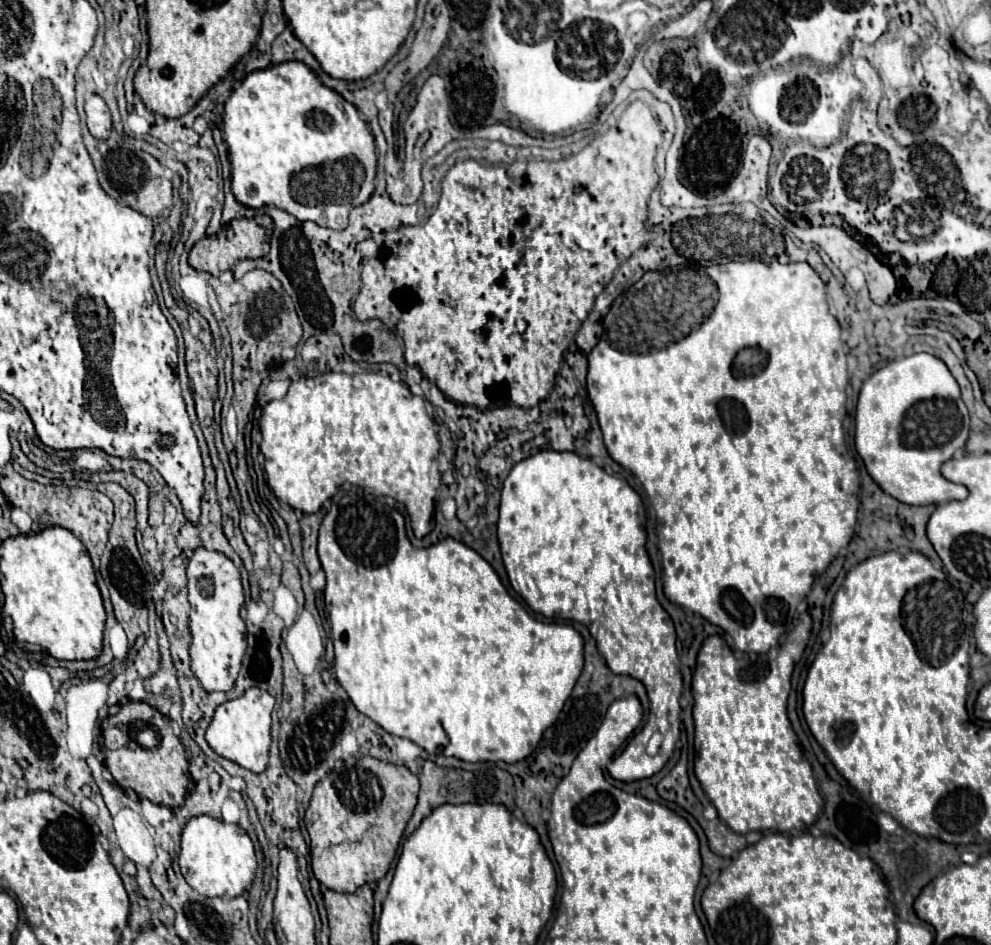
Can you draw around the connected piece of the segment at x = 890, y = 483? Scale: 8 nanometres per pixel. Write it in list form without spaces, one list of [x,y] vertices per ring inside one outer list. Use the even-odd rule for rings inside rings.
[[[916,353],[892,361],[890,365],[870,375],[860,389],[856,405],[856,451],[862,457],[868,475],[878,483],[878,487],[906,505],[938,505],[964,499],[968,495],[964,485],[950,483],[940,473],[940,465],[948,461],[956,449],[964,447],[968,429],[970,417],[964,401],[960,399],[960,387],[956,379],[944,361],[928,353]]]

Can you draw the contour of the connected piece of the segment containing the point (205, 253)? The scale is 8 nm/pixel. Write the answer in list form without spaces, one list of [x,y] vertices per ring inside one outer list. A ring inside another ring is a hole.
[[[240,217],[240,219],[232,219],[228,225],[224,225],[220,233],[200,239],[192,247],[188,263],[196,271],[208,271],[212,275],[218,275],[222,271],[232,269],[232,265],[236,261],[240,261],[240,259],[258,259],[258,257],[264,257],[268,253],[268,249],[270,249],[270,233],[268,233],[268,229],[258,225],[256,219]]]

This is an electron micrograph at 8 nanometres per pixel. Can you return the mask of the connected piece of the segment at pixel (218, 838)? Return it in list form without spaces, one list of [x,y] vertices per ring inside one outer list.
[[[196,815],[182,831],[180,871],[188,885],[206,897],[242,895],[256,873],[254,845],[240,825],[224,823],[210,815]]]

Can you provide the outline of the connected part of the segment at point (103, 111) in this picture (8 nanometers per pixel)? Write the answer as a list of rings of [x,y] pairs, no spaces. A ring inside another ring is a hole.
[[[88,95],[84,109],[86,109],[86,123],[88,123],[90,133],[96,139],[106,139],[112,129],[110,111],[108,111],[106,103],[98,95]]]

